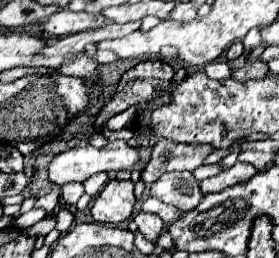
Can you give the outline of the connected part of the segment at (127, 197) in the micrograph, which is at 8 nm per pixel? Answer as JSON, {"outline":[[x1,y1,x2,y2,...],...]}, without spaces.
{"outline":[[110,180,92,206,92,218,102,224,118,224,130,218,134,208,132,180]]}

